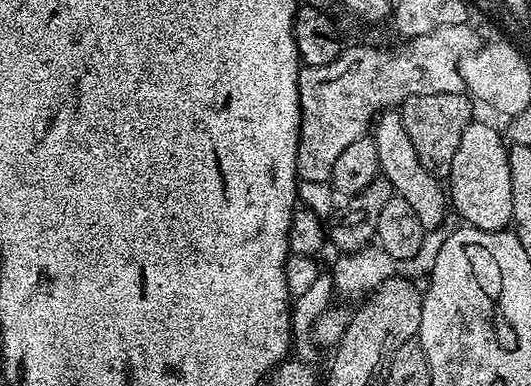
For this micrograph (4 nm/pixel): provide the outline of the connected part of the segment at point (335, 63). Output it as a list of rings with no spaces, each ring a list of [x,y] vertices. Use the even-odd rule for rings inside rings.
[[[465,24],[450,26],[427,36],[417,36],[406,44],[399,44],[396,50],[374,50],[371,46],[348,45],[343,53],[329,64],[303,66],[299,72],[299,103],[301,104],[301,124],[299,125],[299,147],[297,148],[297,172],[300,182],[330,182],[333,164],[337,156],[353,144],[353,140],[364,137],[372,129],[376,118],[385,110],[402,106],[409,96],[429,96],[437,92],[464,93],[463,77],[459,71],[459,61],[466,54],[479,49],[481,38]]]

